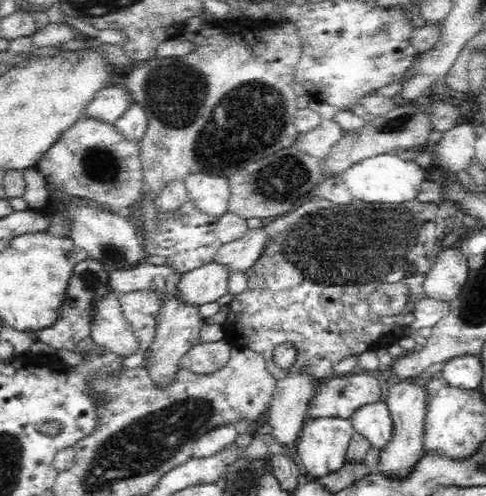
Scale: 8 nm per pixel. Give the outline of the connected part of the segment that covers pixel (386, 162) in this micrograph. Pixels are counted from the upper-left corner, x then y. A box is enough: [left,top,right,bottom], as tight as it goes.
[341,154,425,204]

